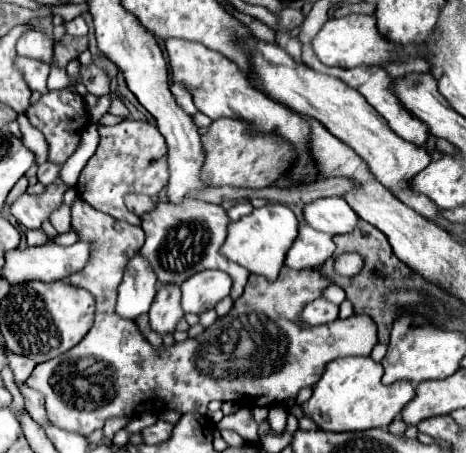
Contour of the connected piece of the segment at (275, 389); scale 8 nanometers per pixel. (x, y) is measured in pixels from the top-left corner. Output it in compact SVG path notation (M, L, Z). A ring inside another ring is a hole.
M76 198L76 202L72 204L72 228L78 232L80 240L98 238L98 250L94 250L94 258L90 258L90 262L84 266L84 270L80 270L80 274L72 274L68 278L70 284L88 290L96 298L96 322L78 346L68 350L68 354L38 364L26 382L30 388L44 394L48 418L54 426L62 430L88 436L94 430L102 428L106 418L132 416L136 414L136 408L154 406L154 402L160 402L164 408L176 410L180 414L206 414L212 400L230 400L242 408L284 404L286 400L296 398L302 388L312 388L322 376L322 370L328 362L340 356L370 356L372 348L378 344L376 326L367 315L354 314L346 319L337 318L330 326L320 328L302 326L302 322L298 322L302 306L306 306L306 302L310 300L320 298L322 290L330 286L330 282L322 278L318 270L290 270L288 266L284 266L282 274L274 282L262 278L260 274L250 274L242 298L238 298L234 302L234 308L226 316L218 318L212 328L204 330L202 336L188 338L186 342L174 344L174 348L162 346L160 350L154 350L140 334L136 322L126 322L116 314L116 288L122 282L126 262L134 258L134 254L144 244L144 230L140 226L112 220L110 216L90 208L90 204L82 202L82 198Z

